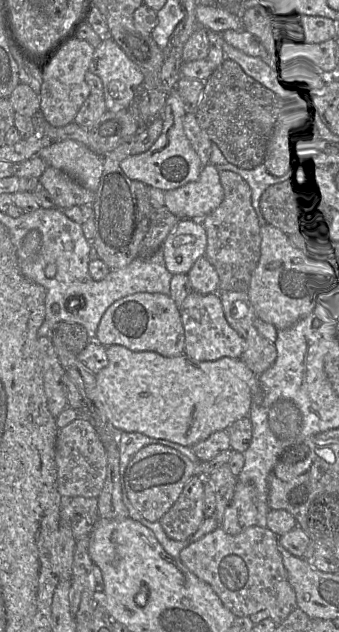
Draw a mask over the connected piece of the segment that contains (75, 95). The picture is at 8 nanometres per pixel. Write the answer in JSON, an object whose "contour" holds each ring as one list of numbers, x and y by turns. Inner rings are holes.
{"contour":[[76,38,68,41,55,55,50,64,41,71,42,84,38,98,40,112,53,127,61,128,75,122,76,115,91,94,85,75,93,57,94,49,87,42]]}

